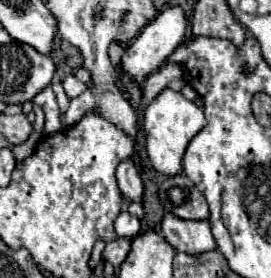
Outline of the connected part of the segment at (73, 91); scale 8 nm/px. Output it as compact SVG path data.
M66 76L62 86L64 86L64 92L66 92L68 98L76 98L76 96L80 96L86 90L86 86L78 78L74 78L74 76Z

